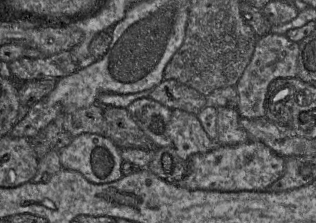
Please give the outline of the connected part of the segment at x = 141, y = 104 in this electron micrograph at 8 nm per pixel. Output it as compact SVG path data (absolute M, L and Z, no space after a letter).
M149 96L134 100L127 110L154 148L173 146L168 134L171 109Z

